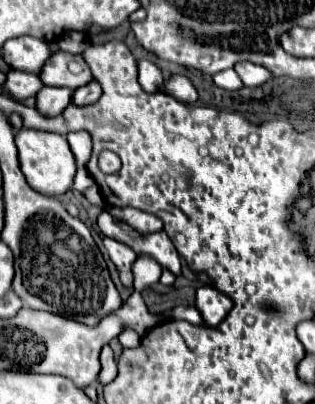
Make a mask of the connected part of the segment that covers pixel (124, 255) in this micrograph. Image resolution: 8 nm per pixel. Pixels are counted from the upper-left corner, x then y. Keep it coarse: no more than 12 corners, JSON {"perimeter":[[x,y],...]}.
{"perimeter":[[103,238],[105,250],[121,274],[123,286],[133,286],[131,246]]}

